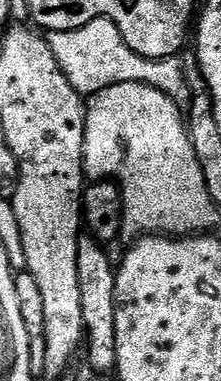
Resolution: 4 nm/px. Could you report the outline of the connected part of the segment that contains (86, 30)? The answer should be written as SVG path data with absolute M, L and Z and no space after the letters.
M97 16L76 30L51 32L48 39L49 48L68 82L83 96L94 95L108 86L119 85L120 82L142 82L168 94L179 108L189 107L192 94L191 87L188 86L185 59L181 55L160 60L144 59L131 50L118 27L108 18Z

